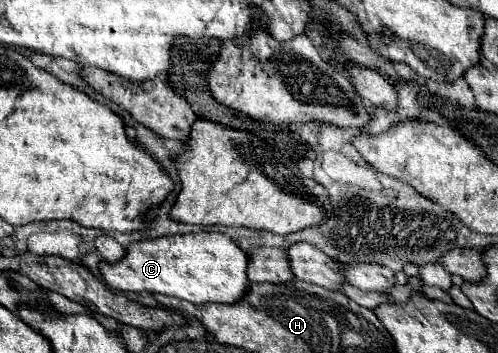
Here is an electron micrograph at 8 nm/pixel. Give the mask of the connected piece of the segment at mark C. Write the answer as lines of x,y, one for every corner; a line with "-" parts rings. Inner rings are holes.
201,231
201,233
185,233
185,235
169,235
169,237
157,237
157,239
143,239
137,243
129,243
125,257
121,257
115,263
101,261
99,263
99,277
105,285
117,291
149,291
149,293
161,293
177,299
187,299
189,303
235,303
243,297
247,291
247,255
231,241
225,233
213,233
213,231

